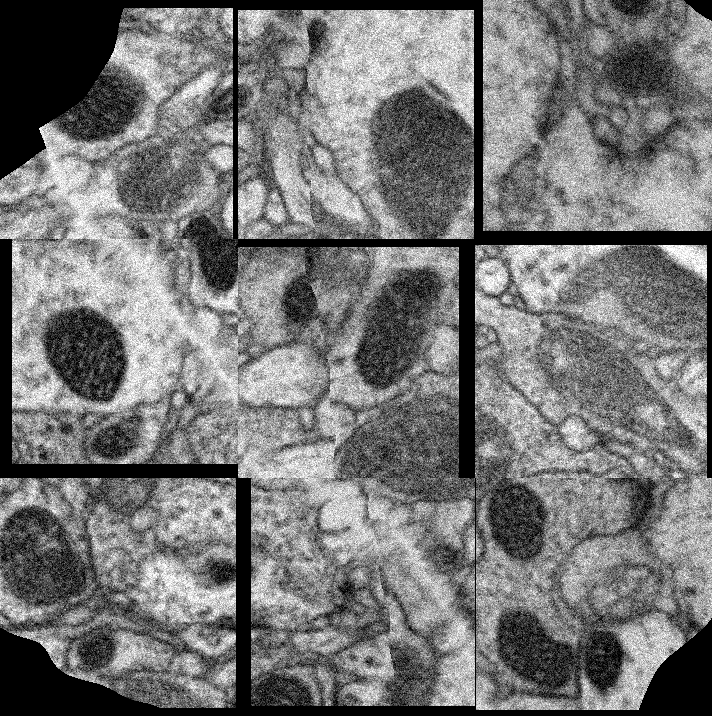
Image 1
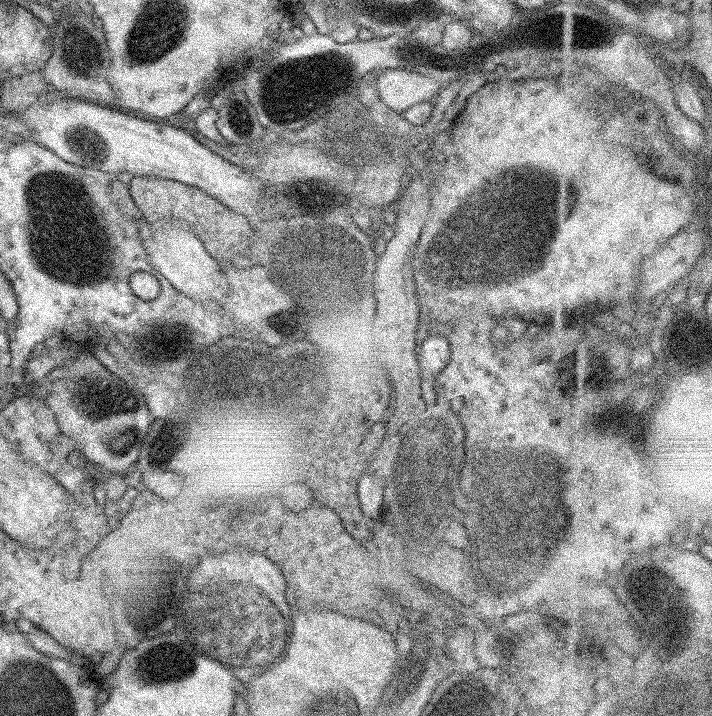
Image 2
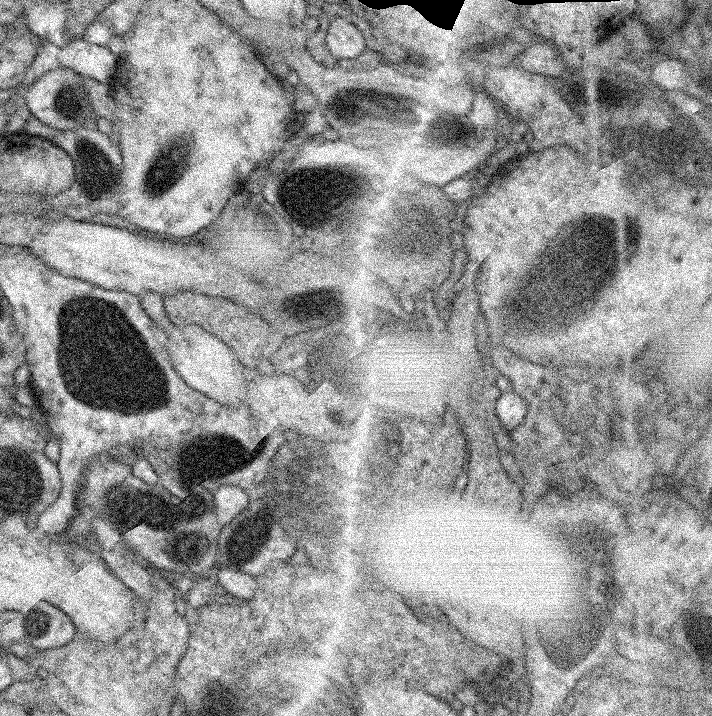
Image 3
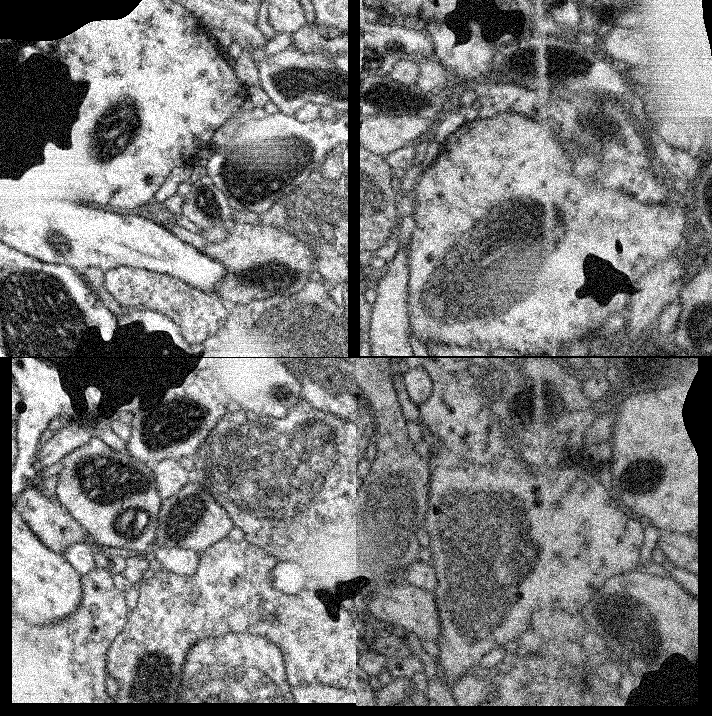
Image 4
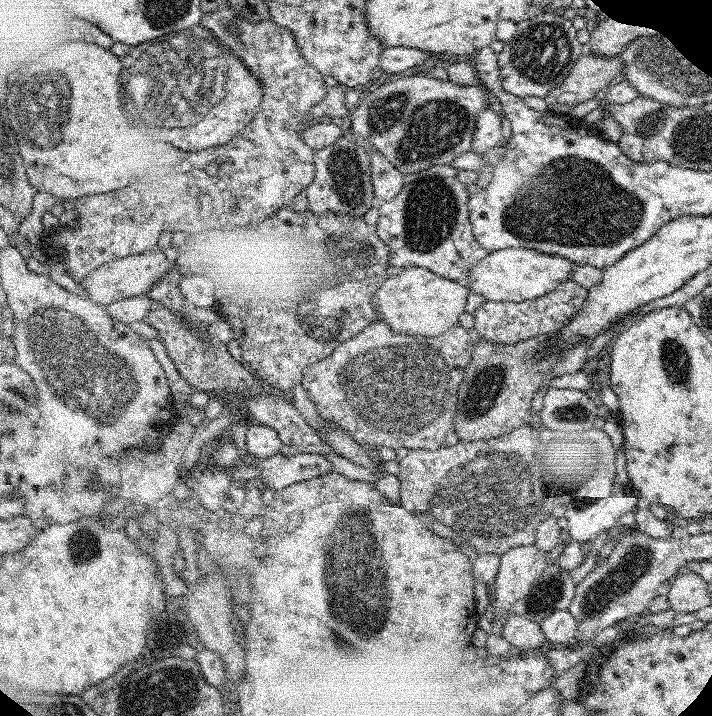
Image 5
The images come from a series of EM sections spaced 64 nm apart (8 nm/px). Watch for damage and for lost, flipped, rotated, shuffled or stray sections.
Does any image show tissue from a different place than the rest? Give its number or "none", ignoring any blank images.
none

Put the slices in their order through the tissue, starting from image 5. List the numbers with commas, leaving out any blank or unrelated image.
5, 3, 4, 2, 1

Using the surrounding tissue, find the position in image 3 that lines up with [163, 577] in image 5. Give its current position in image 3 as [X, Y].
[697, 417]

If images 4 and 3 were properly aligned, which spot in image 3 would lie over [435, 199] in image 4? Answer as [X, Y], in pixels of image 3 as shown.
[487, 232]

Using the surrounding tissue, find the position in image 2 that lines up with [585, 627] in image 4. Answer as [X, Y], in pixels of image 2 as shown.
[610, 596]

